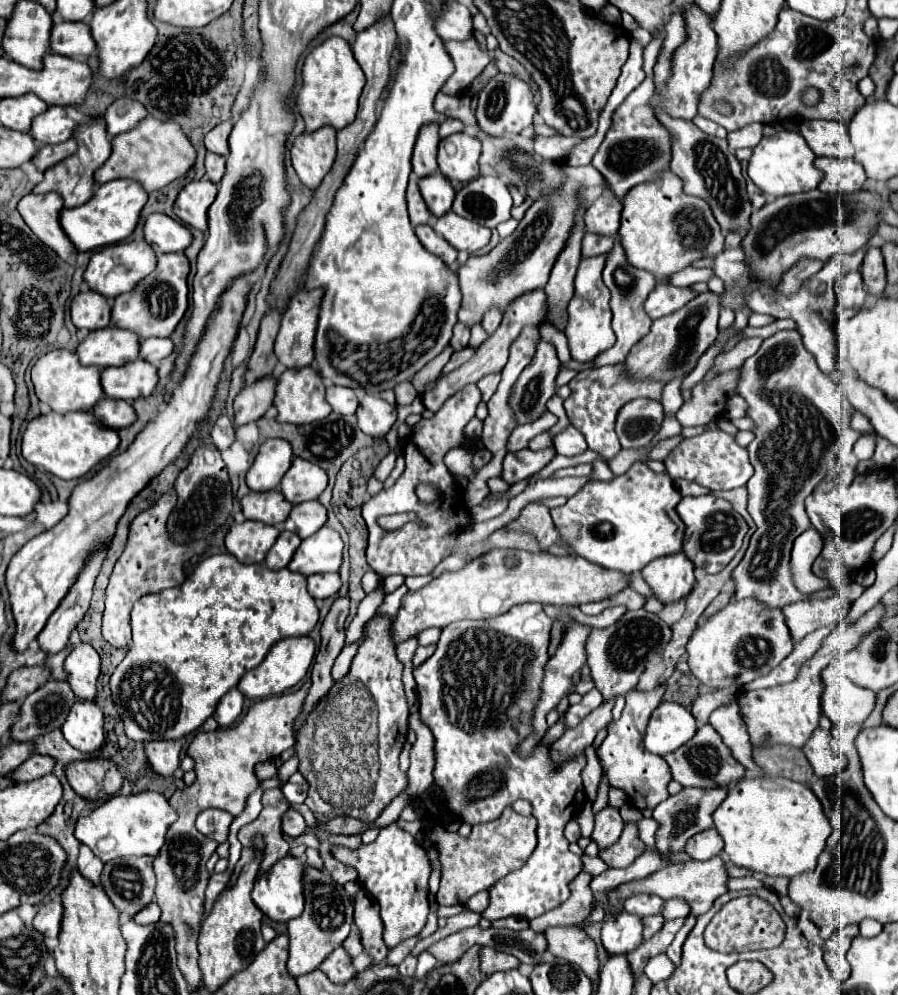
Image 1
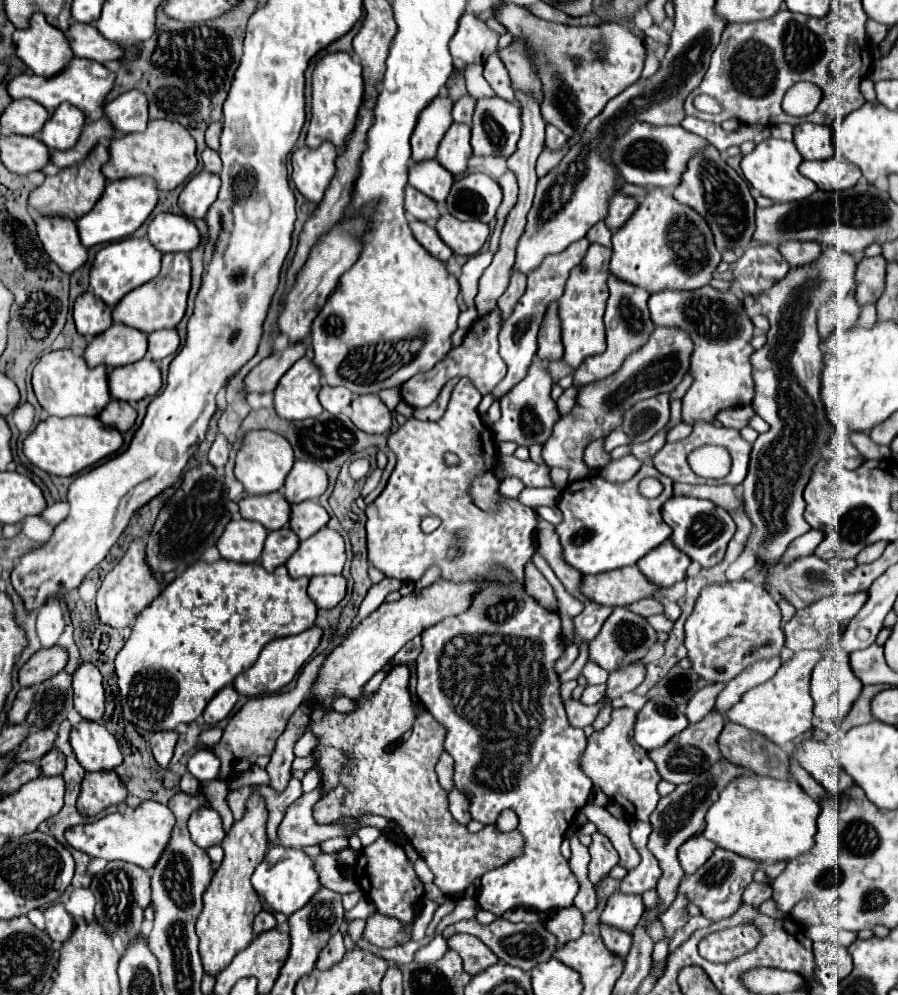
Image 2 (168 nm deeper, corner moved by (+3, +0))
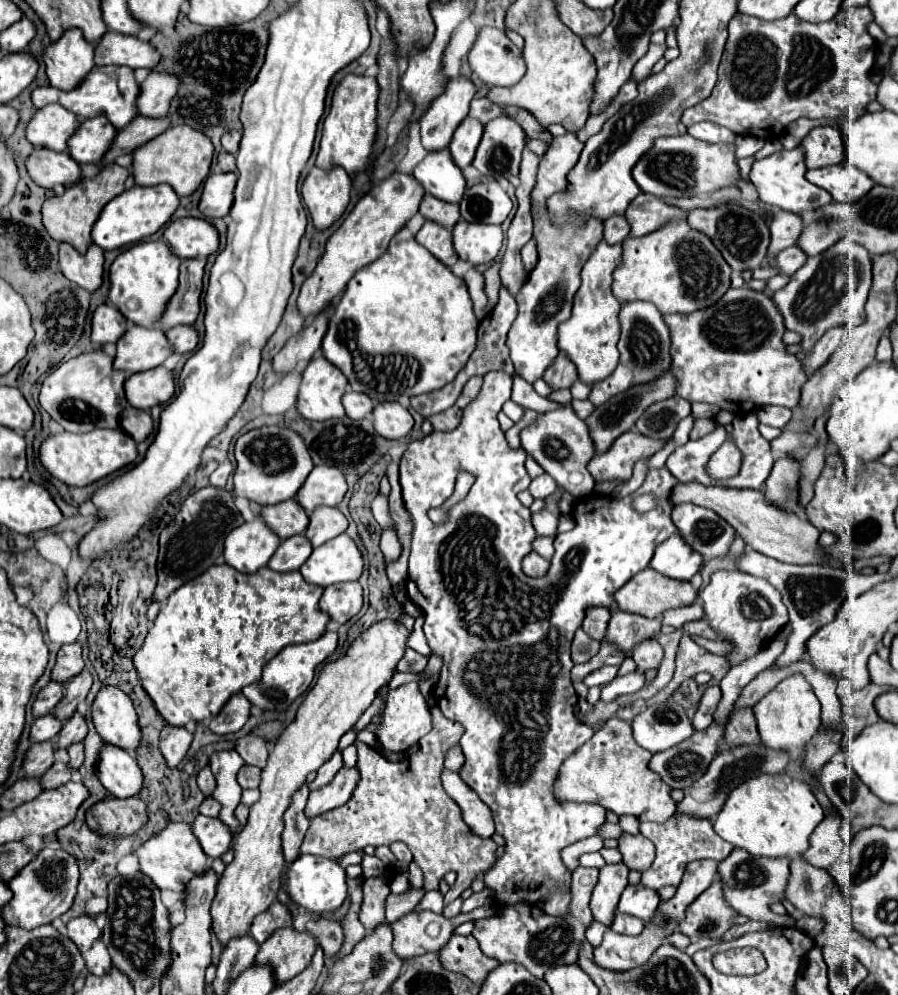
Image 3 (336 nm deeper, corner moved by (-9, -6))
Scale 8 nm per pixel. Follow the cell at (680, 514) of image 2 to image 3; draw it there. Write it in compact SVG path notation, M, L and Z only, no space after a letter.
M690 503L676 505L672 509L672 521L680 531L680 537L684 537L684 541L706 561L726 557L732 539L736 539L732 525L706 507Z

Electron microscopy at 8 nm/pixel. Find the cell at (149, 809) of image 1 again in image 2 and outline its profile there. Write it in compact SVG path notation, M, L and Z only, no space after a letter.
M144 801L130 813L130 817L120 815L120 813L110 813L98 821L70 827L66 831L66 841L74 849L78 849L90 857L102 857L106 861L118 859L118 861L134 863L144 869L152 869L156 865L156 861L162 857L166 845L170 843L172 829L174 829L172 811L158 801Z

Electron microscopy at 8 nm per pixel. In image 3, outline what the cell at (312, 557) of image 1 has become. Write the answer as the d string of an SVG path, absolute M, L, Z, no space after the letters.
M342 533L332 541L316 547L308 561L300 567L300 573L308 583L320 587L342 581L356 581L362 575L360 549L346 533Z

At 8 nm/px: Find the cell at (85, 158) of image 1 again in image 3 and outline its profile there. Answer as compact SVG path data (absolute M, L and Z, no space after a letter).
M110 163L108 167L104 167L100 171L108 171L108 173L98 173L96 177L82 177L78 183L66 187L66 191L62 195L54 195L48 201L44 201L44 205L42 205L42 217L44 217L46 231L56 241L66 241L66 243L74 245L80 253L84 253L86 247L92 243L90 231L92 231L92 225L96 223L100 211L104 209L104 205L108 201L112 201L116 195L120 195L124 191L124 181L130 175L128 169L124 169L116 163Z

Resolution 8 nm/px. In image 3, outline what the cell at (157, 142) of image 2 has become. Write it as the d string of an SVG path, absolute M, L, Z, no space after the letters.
M176 125L168 127L162 135L154 137L146 145L134 149L132 153L132 175L136 185L160 185L168 183L178 197L192 195L200 183L208 177L210 173L210 163L212 163L214 147L204 133L196 129L188 129L188 125Z

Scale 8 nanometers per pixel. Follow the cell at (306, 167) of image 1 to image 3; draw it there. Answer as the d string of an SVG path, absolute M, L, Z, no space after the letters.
M336 165L330 169L312 167L302 183L302 197L314 227L326 229L346 211L350 201L350 177Z

